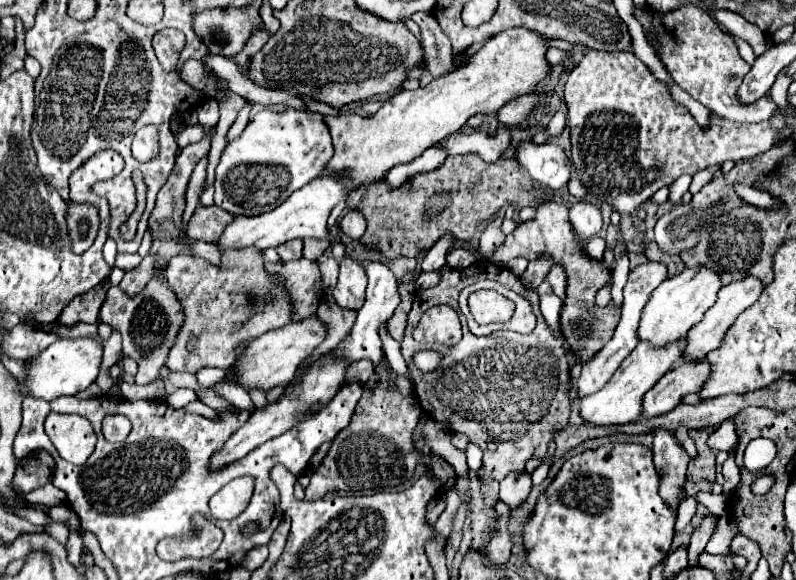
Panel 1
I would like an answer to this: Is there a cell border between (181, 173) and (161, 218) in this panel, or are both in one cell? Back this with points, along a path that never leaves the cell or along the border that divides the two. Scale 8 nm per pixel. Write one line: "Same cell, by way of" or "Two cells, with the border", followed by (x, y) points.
Same cell, by way of (167, 195)

